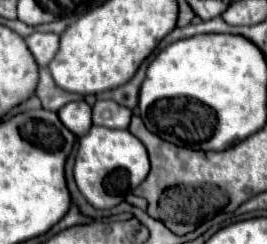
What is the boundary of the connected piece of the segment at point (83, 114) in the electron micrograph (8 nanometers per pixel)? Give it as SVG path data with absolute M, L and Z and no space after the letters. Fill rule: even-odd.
M84 100L70 102L58 110L58 118L62 120L62 124L76 136L84 136L90 130L90 126L92 126L90 114L92 114L92 110Z

